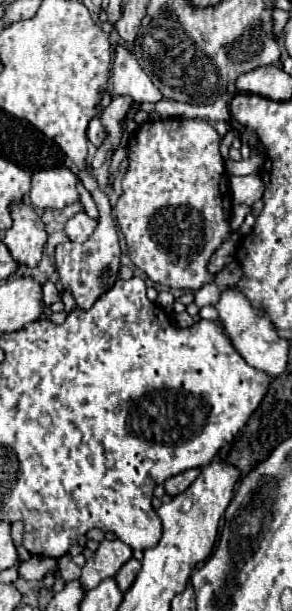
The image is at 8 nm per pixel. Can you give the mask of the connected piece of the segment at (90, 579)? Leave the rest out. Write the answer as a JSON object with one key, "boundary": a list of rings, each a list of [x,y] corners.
{"boundary":[[[104,539],[98,551],[82,567],[80,583],[84,585],[86,591],[94,589],[102,579],[114,577],[118,569],[130,559],[132,559],[132,549],[126,543],[122,543],[120,539],[114,539],[114,541]]]}

